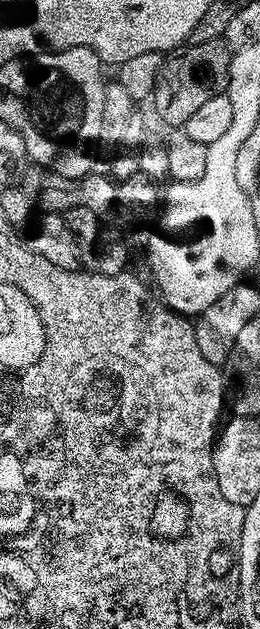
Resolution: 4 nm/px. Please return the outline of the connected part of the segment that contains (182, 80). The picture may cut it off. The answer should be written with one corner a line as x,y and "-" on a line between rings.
223,39
202,42
201,44
185,43
179,50
173,51
165,59
158,74
154,101
160,116
172,126
183,126
197,110
205,104
206,98
223,96
228,90
228,75
233,49

